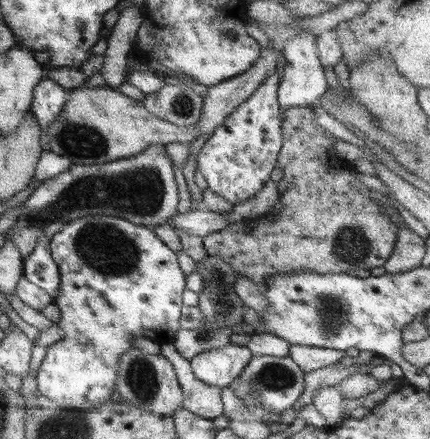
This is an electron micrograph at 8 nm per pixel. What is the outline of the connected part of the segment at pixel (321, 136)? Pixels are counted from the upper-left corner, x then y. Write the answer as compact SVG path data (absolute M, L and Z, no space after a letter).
M289 107L287 109L282 110L281 115L281 127L282 127L282 148L279 152L277 158L277 168L283 171L282 179L287 183L287 187L285 187L285 191L280 192L279 201L275 204L268 217L263 217L263 220L254 220L251 217L243 217L239 221L230 223L225 229L221 229L221 231L215 231L215 233L210 233L203 238L203 243L205 247L206 253L209 255L215 255L215 257L219 257L219 259L223 259L225 263L229 263L229 265L235 269L236 273L239 273L251 280L251 282L255 282L259 289L263 291L265 288L265 284L267 284L267 280L269 280L269 276L273 274L277 274L277 272L301 272L301 270L315 270L317 273L344 273L349 274L351 271L355 269L368 269L371 270L374 267L381 267L389 256L393 253L393 249L395 247L395 241L397 241L397 231L399 228L392 221L392 218L385 213L385 210L379 206L377 201L368 197L367 194L361 192L359 187L363 187L363 182L355 176L355 169L353 167L353 163L342 159L338 152L335 151L335 140L337 139L330 132L325 130L322 126L317 124L315 119L315 113L313 109L307 107Z

